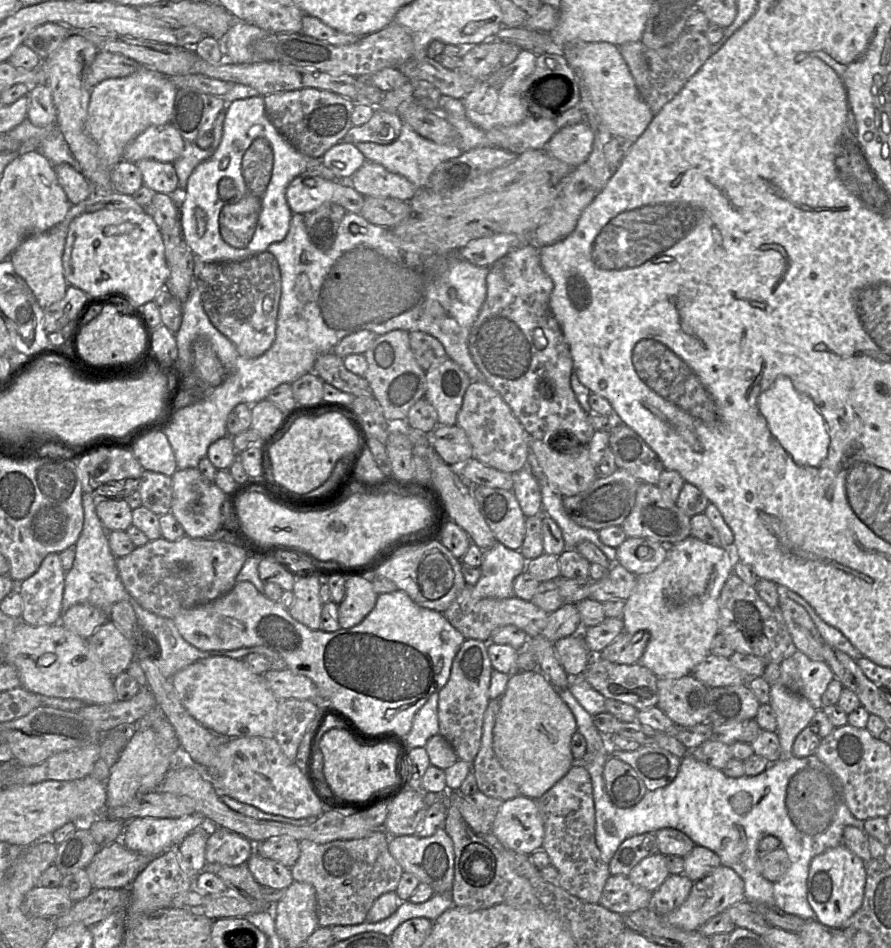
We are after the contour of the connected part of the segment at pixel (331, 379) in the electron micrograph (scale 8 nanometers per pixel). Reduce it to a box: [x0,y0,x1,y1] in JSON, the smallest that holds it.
[314,351,373,396]

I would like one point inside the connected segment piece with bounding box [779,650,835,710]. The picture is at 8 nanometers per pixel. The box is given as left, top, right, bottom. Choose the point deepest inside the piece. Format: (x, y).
(800, 674)

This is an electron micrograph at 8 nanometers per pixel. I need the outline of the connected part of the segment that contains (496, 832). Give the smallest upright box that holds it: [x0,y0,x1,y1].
[492,796,545,855]

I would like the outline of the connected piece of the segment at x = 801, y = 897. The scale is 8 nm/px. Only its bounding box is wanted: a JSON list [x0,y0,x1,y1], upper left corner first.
[557,688,864,920]

